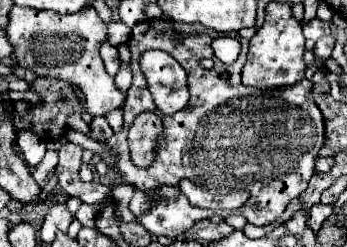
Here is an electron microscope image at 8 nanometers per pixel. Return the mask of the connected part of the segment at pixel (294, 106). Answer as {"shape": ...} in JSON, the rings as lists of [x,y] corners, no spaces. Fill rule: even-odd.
{"shape":[[[148,18],[132,28],[128,44],[132,50],[130,68],[134,72],[134,80],[124,102],[124,126],[128,130],[138,114],[150,110],[162,118],[166,130],[164,142],[160,144],[150,168],[134,168],[128,140],[120,138],[120,132],[112,134],[106,142],[100,142],[88,134],[68,128],[64,138],[90,152],[102,152],[106,146],[114,148],[118,152],[118,174],[128,184],[136,186],[136,190],[152,192],[162,184],[178,186],[182,178],[188,178],[194,184],[204,186],[208,192],[222,196],[248,190],[250,198],[236,210],[224,210],[224,216],[240,214],[254,226],[268,226],[282,216],[290,200],[298,198],[306,190],[308,180],[314,174],[314,160],[324,144],[324,120],[312,100],[312,82],[306,78],[290,88],[278,88],[278,92],[258,92],[258,88],[246,88],[240,82],[240,70],[246,60],[248,40],[234,36],[240,40],[242,52],[236,62],[222,64],[210,48],[212,40],[218,36],[232,34],[210,32],[210,28],[202,28],[202,24],[178,24],[164,18]],[[150,48],[172,54],[188,74],[190,100],[184,110],[172,116],[158,112],[138,66],[140,54]],[[204,58],[214,60],[212,70],[204,70],[200,66],[200,60]],[[220,72],[226,72],[228,80],[218,78]]]}

